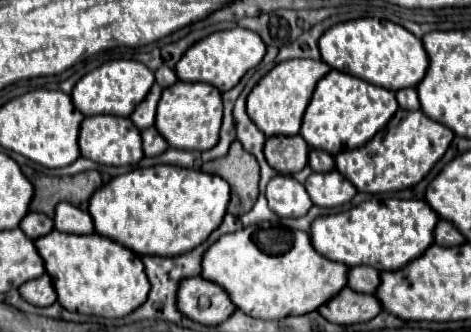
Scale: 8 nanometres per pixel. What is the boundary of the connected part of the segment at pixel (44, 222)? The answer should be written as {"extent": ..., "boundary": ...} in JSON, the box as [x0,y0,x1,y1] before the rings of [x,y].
{"extent":[20,213,54,241],"boundary":[[[28,213],[20,221],[20,229],[26,233],[26,237],[30,237],[34,241],[34,239],[50,233],[54,229],[54,221],[42,213]]]}

